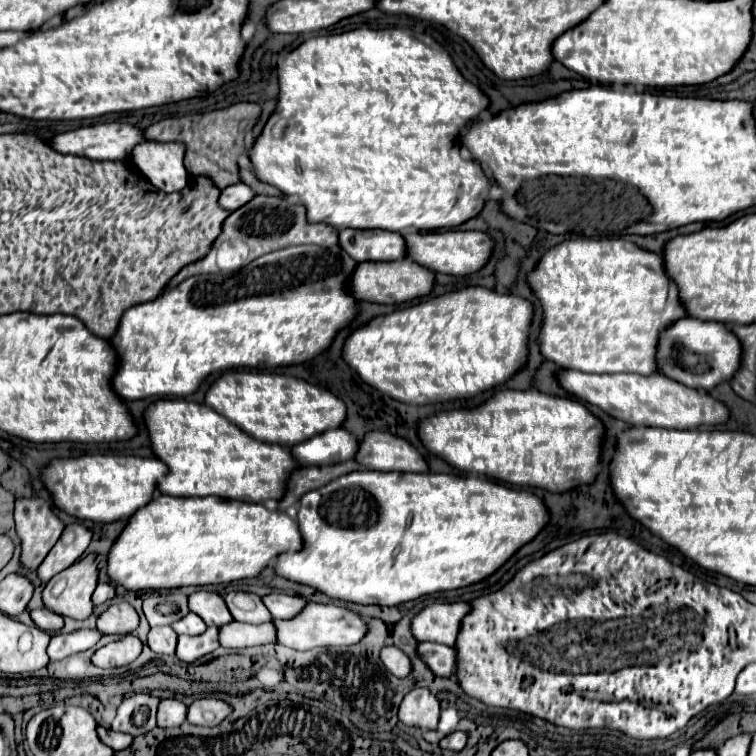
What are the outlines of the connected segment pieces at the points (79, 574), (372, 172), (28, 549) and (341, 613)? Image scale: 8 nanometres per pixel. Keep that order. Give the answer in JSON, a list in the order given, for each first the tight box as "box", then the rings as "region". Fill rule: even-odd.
[{"box":[44,555,100,619],"region":[[[86,555],[84,559],[76,561],[66,571],[52,577],[44,589],[44,605],[62,615],[72,619],[86,619],[92,615],[92,593],[98,585],[98,573],[100,573],[100,561],[96,555]],[[64,581],[62,591],[54,591],[56,583]]]},{"box":[248,29,494,231],"region":[[[354,29],[340,35],[320,35],[306,39],[296,51],[282,59],[278,67],[280,75],[280,103],[266,123],[262,135],[256,139],[254,147],[250,147],[248,155],[252,159],[254,171],[260,181],[278,187],[286,195],[296,195],[300,203],[308,211],[308,221],[312,223],[328,223],[336,229],[352,227],[352,229],[384,229],[384,231],[402,231],[406,227],[416,227],[418,231],[434,231],[434,229],[452,229],[458,227],[472,217],[476,217],[488,199],[488,191],[494,185],[484,169],[460,155],[458,137],[462,137],[472,121],[490,107],[490,99],[480,91],[478,85],[466,81],[458,67],[454,65],[450,53],[430,35],[416,33],[416,31],[402,31],[402,29]]]},{"box":[16,499,64,569],"region":[[[16,499],[16,531],[22,539],[22,565],[28,569],[36,569],[44,561],[64,531],[64,523],[52,509],[48,499]]]},{"box":[274,603,368,651],"region":[[[310,603],[294,619],[274,621],[274,623],[278,629],[278,643],[298,651],[306,651],[314,647],[330,647],[330,645],[354,645],[356,641],[362,641],[364,633],[368,633],[368,623],[360,613],[352,611],[350,607],[334,605],[334,603],[328,605]]]}]

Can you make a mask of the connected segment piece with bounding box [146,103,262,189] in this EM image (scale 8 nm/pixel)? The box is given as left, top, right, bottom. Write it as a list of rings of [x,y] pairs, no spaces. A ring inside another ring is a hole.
[[[236,103],[228,109],[222,109],[222,111],[210,111],[210,113],[204,113],[204,115],[184,115],[184,117],[170,117],[170,119],[164,119],[160,123],[154,123],[146,129],[146,139],[150,141],[162,141],[162,143],[168,143],[168,141],[184,141],[188,151],[186,151],[186,169],[190,175],[208,175],[212,177],[212,181],[224,189],[228,185],[234,185],[234,183],[240,183],[240,167],[238,167],[238,157],[242,157],[246,153],[246,145],[244,145],[244,137],[248,131],[254,129],[254,125],[258,123],[262,115],[262,109],[256,105],[256,103]]]

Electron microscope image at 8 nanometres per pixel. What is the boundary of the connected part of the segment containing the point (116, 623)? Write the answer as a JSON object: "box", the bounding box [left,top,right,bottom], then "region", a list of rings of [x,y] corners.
{"box":[98,601,140,635],"region":[[[122,601],[122,603],[116,603],[116,605],[110,605],[100,617],[98,617],[98,629],[102,633],[120,633],[120,635],[126,635],[126,633],[132,633],[140,623],[140,617],[136,613],[136,609]]]}

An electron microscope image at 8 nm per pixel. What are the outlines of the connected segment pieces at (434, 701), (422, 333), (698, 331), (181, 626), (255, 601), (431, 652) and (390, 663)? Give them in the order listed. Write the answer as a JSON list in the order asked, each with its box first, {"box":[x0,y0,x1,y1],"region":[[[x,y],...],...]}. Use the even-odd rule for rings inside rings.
[{"box":[398,687,440,729],"region":[[[416,687],[404,697],[398,717],[406,725],[416,725],[420,729],[436,729],[440,719],[440,701],[430,689]]]},{"box":[344,287,534,405],"region":[[[466,287],[462,291],[452,291],[446,293],[442,297],[428,297],[424,301],[420,301],[418,305],[406,307],[406,309],[398,309],[390,315],[384,317],[376,317],[374,321],[370,321],[366,327],[354,331],[346,345],[344,345],[344,359],[346,363],[358,371],[358,375],[372,387],[376,387],[378,391],[402,401],[402,403],[410,403],[410,405],[428,405],[428,403],[446,403],[446,401],[456,401],[456,399],[472,399],[478,393],[484,393],[488,389],[494,389],[496,385],[506,383],[510,377],[514,377],[518,371],[522,371],[528,363],[528,333],[530,333],[530,325],[532,325],[532,317],[534,317],[534,305],[528,299],[522,299],[518,295],[508,295],[508,293],[496,293],[492,289],[484,289],[484,287]]]},{"box":[658,317,740,389],"region":[[[686,317],[676,321],[674,325],[670,325],[662,335],[660,335],[660,343],[658,343],[658,371],[688,385],[688,387],[696,387],[696,389],[714,389],[720,383],[728,383],[732,381],[732,373],[736,373],[736,369],[740,369],[740,343],[736,341],[736,337],[732,337],[732,329],[728,329],[724,323],[718,321],[702,321],[702,319],[694,319],[694,317]]]},{"box":[172,613,206,635],"region":[[[188,613],[184,619],[176,621],[176,623],[172,625],[172,629],[174,629],[178,635],[182,635],[182,633],[186,633],[186,635],[202,635],[202,633],[206,631],[206,623],[204,623],[196,613]]]},{"box":[226,591,272,623],"region":[[[232,591],[226,595],[226,605],[232,613],[232,617],[236,621],[242,623],[266,623],[272,621],[270,611],[266,609],[266,605],[262,603],[262,599],[258,595],[250,595],[250,593],[240,593],[240,591]]]},{"box":[418,643,456,677],"region":[[[420,643],[418,653],[434,675],[452,677],[456,673],[456,649],[442,643]]]},{"box":[380,647,412,679],"region":[[[384,647],[380,651],[380,659],[386,665],[386,669],[390,673],[394,673],[396,677],[404,679],[404,677],[408,677],[412,673],[412,663],[410,663],[408,655],[398,647]]]}]

